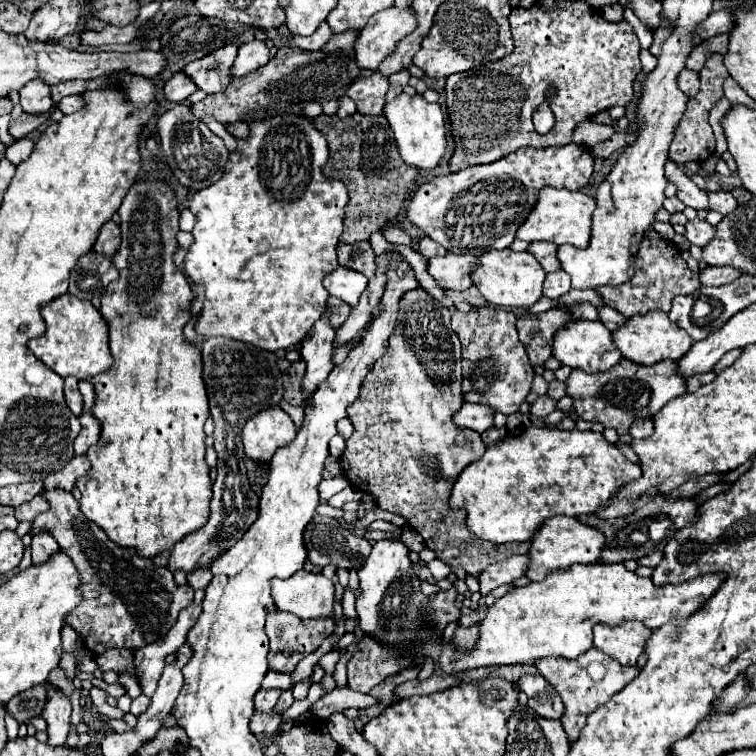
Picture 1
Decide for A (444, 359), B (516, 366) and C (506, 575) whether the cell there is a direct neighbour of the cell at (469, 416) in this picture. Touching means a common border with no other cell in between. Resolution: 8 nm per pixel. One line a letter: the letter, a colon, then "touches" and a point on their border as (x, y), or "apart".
A: touches (460, 425)
B: touches (482, 403)
C: apart

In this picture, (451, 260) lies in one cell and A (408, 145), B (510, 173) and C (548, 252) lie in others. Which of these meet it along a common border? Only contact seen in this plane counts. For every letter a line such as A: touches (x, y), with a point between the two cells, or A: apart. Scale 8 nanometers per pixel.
A: apart
B: touches (462, 253)
C: apart

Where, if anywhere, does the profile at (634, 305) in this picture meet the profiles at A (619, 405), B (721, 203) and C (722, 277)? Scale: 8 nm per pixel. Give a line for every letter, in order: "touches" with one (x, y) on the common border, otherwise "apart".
A: apart
B: apart
C: touches (699, 280)

